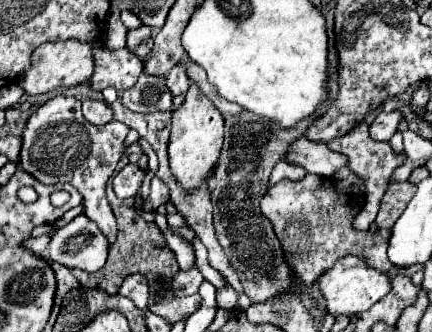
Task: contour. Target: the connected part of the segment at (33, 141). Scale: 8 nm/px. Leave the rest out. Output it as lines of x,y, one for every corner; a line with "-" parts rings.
55,95
33,111
23,131
23,155
19,157
19,167
45,185
71,183
83,195
85,215
99,225
109,245
117,239
117,221
105,197
105,183
123,155
127,133
129,127
123,127
119,121
111,121
103,127
91,127
91,123
81,115
81,101
69,95

